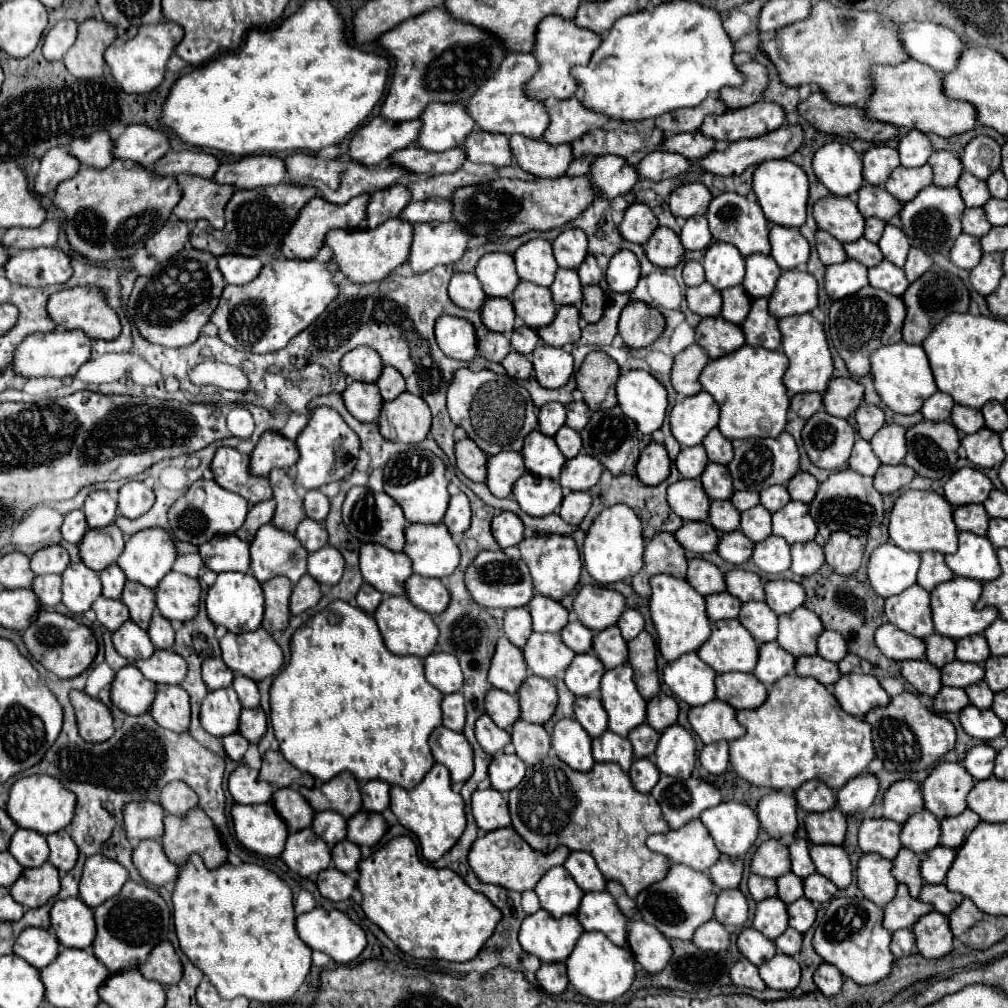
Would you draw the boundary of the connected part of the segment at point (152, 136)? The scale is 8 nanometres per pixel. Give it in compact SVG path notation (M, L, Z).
M129 125L123 135L113 141L113 157L131 161L135 165L151 167L159 157L169 151L169 141L163 131L149 129L147 125Z

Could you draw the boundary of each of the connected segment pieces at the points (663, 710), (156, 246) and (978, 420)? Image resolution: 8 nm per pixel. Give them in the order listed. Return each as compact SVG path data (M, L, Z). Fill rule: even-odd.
M659 693L647 703L647 723L655 727L659 733L677 721L679 707L677 701L665 693Z
M171 217L155 235L145 241L145 249L153 259L165 261L185 247L187 231L189 227L185 221L175 221L175 217Z
M955 405L955 407L953 407L951 423L953 423L963 435L977 433L981 427L985 427L985 419L983 419L981 411L979 411L979 409L973 409L973 407L965 407L965 405Z

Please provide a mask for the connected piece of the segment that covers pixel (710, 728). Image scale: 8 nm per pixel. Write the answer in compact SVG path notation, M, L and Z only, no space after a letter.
M713 699L703 707L691 707L689 723L703 743L715 743L721 739L733 741L745 733L745 727L739 725L735 717L735 709L719 699Z

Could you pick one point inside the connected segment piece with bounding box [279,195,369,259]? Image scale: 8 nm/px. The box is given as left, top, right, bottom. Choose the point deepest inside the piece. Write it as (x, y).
(305, 237)

